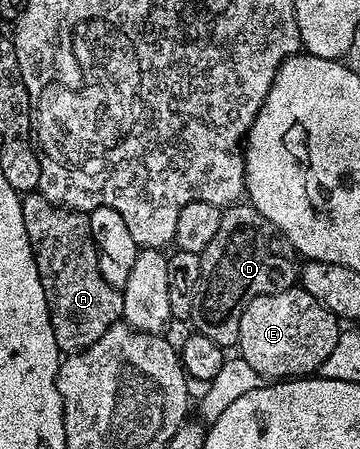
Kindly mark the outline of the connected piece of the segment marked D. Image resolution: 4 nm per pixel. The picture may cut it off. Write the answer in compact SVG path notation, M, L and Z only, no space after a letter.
M248 202L228 205L222 211L215 238L207 242L199 255L201 269L193 295L191 324L196 331L226 350L237 343L239 318L243 310L247 310L247 302L262 294L275 294L292 288L299 280L298 265L293 265L294 257L287 251L281 233Z

